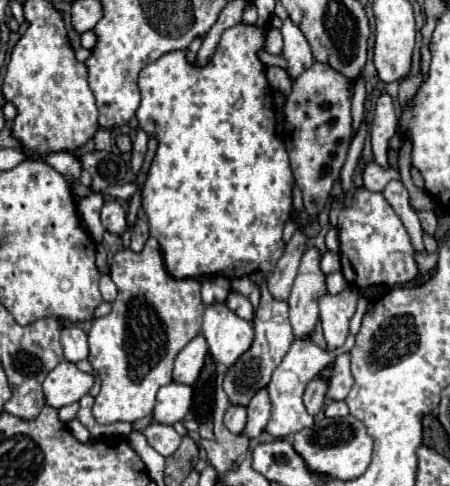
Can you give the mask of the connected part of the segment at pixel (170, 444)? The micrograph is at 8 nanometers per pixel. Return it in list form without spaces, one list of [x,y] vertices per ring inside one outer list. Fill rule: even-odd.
[[[149,424],[143,432],[147,434],[147,442],[165,458],[171,456],[181,444],[181,436],[167,424]]]

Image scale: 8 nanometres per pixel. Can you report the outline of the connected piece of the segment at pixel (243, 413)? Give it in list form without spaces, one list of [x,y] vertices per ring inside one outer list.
[[[229,404],[227,412],[225,412],[225,426],[239,434],[241,430],[245,430],[245,424],[247,424],[247,406],[243,404]]]

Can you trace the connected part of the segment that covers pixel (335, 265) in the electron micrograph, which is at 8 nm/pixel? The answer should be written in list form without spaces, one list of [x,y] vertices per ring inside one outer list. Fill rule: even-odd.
[[[325,252],[323,254],[323,260],[321,260],[321,270],[325,274],[331,274],[331,272],[339,272],[341,270],[341,264],[339,264],[339,256],[335,252]]]

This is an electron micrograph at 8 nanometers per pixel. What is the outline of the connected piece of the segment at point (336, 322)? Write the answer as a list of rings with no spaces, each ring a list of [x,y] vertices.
[[[349,286],[339,294],[325,294],[321,298],[319,302],[321,324],[323,324],[323,334],[325,334],[329,352],[343,346],[349,334],[349,320],[355,312],[357,298],[359,298],[359,292],[355,286]]]

